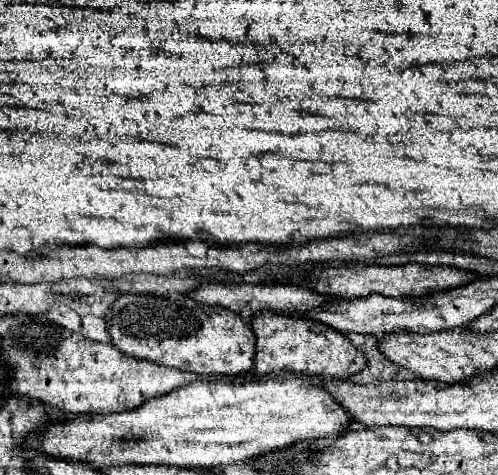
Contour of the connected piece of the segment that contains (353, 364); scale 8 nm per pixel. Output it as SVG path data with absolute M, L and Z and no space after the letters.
M270 310L256 312L252 316L252 330L258 338L256 342L256 374L308 374L334 380L346 380L350 374L362 372L366 366L366 356L358 350L350 338L338 330L332 330L324 324L318 324L308 318L284 316Z

